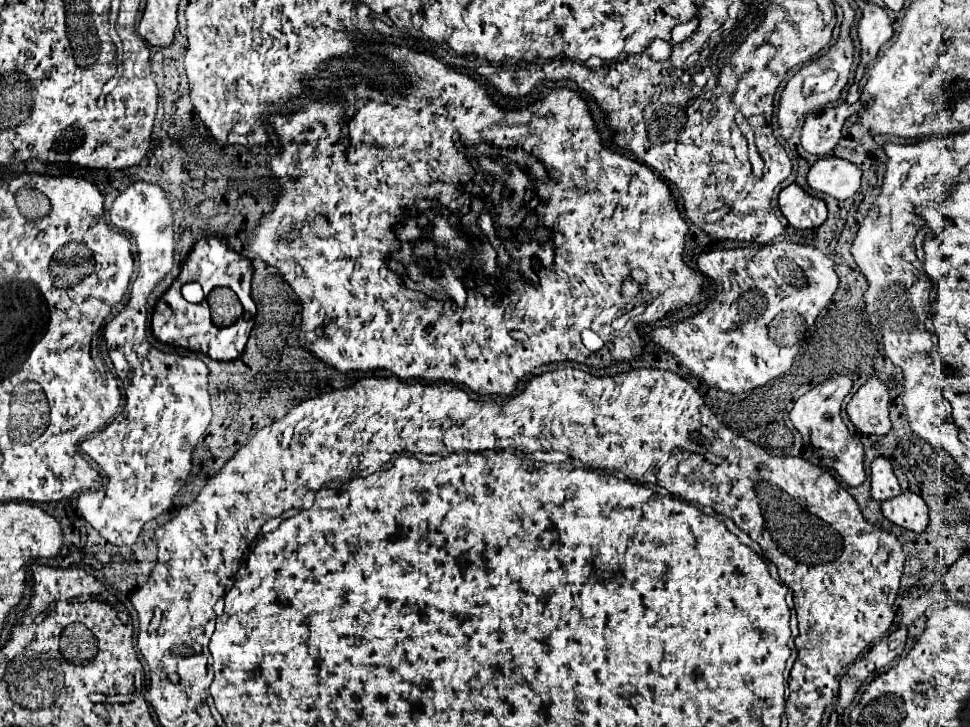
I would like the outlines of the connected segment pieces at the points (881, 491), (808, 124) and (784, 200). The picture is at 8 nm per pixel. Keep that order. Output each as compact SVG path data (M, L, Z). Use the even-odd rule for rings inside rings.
M875 458L871 462L869 478L871 478L871 496L877 502L885 502L885 500L901 494L899 482L897 482L887 458Z
M861 102L849 106L849 104L839 104L839 106L831 106L827 108L823 114L809 114L805 118L803 130L801 130L801 144L805 146L807 152L817 154L817 156L825 156L829 152L833 152L833 148L837 146L839 138L841 138L841 126L843 122L859 112L863 108Z
M789 184L779 194L783 216L793 228L817 228L827 218L827 206L821 198L807 194L801 186Z

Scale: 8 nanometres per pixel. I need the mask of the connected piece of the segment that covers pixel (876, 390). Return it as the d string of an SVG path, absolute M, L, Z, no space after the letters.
M871 378L867 380L847 404L849 420L863 434L887 434L889 422L889 392L885 382Z

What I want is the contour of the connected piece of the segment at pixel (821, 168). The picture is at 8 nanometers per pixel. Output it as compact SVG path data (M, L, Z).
M827 156L819 158L809 168L807 182L817 192L829 194L837 200L847 200L861 186L861 170L843 158Z

